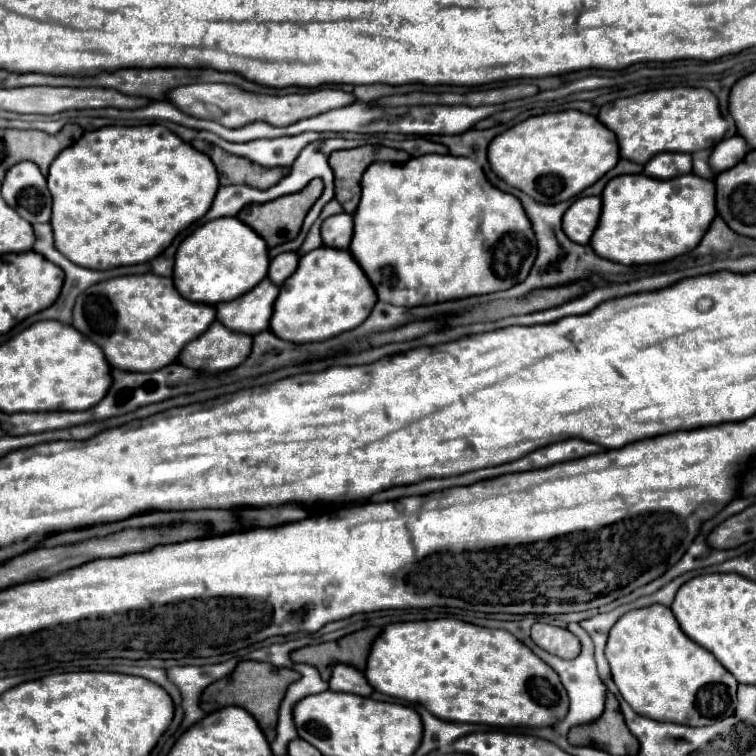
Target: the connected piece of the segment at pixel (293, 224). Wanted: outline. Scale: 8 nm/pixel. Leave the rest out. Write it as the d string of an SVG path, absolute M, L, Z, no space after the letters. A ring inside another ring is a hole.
M313 179L305 189L301 189L299 193L291 193L291 195L283 195L275 201L269 201L265 205L247 205L245 209L239 211L237 219L243 221L245 225L249 225L259 237L265 239L267 247L275 247L279 243L285 243L285 241L291 241L299 235L301 231L301 225L303 225L303 219L307 215L307 211L311 209L311 205L319 199L319 195L323 193L323 181L321 179Z

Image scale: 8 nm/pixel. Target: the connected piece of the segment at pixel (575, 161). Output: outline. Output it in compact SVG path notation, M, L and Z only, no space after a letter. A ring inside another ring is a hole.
M581 111L529 117L497 135L487 149L491 171L537 203L561 203L577 197L619 161L617 137L593 115Z

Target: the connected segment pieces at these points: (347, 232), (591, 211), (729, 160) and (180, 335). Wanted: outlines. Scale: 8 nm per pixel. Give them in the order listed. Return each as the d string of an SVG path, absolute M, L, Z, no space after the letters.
M347 213L333 215L323 221L321 225L321 239L323 247L331 249L347 249L353 235L353 219Z
M579 197L563 215L563 231L575 243L587 245L601 213L601 197Z
M737 135L717 143L717 147L713 147L713 153L709 157L709 167L711 167L713 175L719 175L721 171L727 171L729 167L737 165L747 155L747 151L749 151L749 147L747 147L745 139L737 137Z
M127 275L101 281L83 291L73 307L71 325L101 345L113 369L155 371L177 359L181 349L215 321L215 307L183 299L171 277Z

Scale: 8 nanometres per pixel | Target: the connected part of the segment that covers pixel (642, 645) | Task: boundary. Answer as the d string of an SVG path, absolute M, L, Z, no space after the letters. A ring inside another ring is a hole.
M665 605L625 613L609 631L605 657L623 699L639 715L691 727L719 723L737 707L735 677L701 645L691 641Z

